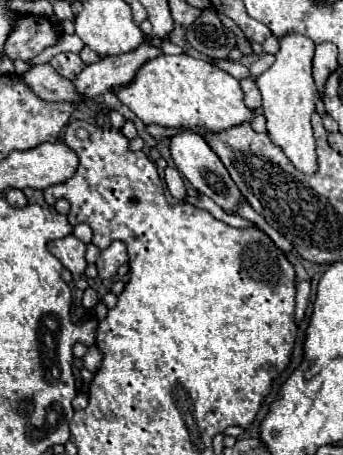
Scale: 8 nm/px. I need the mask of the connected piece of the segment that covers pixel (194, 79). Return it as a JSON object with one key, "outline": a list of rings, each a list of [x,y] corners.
{"outline":[[[161,54],[145,62],[139,68],[135,80],[117,92],[117,98],[129,106],[145,124],[157,124],[163,128],[199,126],[215,134],[255,118],[255,110],[245,106],[243,96],[245,94],[239,86],[239,80],[217,68],[213,62],[193,58],[189,54]]]}

